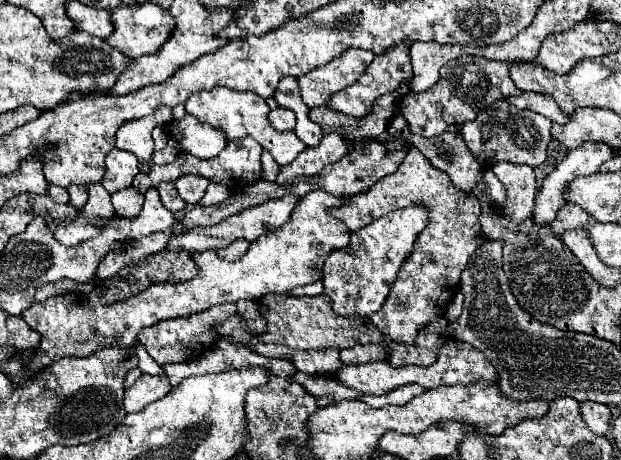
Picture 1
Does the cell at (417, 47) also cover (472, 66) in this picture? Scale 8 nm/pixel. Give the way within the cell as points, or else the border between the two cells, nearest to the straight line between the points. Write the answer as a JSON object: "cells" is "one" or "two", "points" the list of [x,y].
{"cells":"two","points":[[409,94],[431,89],[439,80],[440,70],[448,62],[469,53]]}

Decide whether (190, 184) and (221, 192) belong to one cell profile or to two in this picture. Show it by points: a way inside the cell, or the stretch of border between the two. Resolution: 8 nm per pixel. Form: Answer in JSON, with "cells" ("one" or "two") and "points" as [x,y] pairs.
{"cells":"two","points":[[199,204],[199,201],[201,201],[203,195],[205,195],[207,187],[210,185],[210,182]]}

